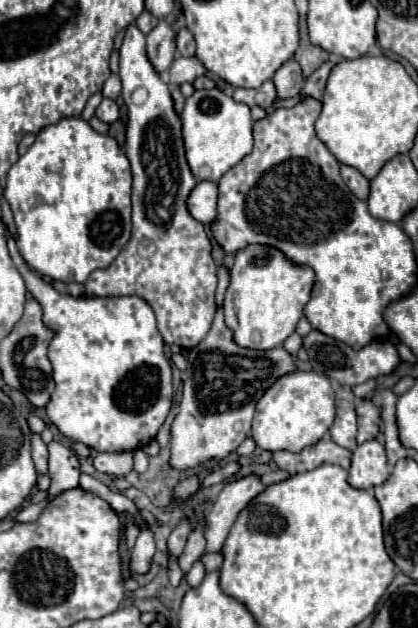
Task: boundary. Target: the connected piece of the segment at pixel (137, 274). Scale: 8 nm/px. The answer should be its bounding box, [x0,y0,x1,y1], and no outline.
[85,24,217,348]

